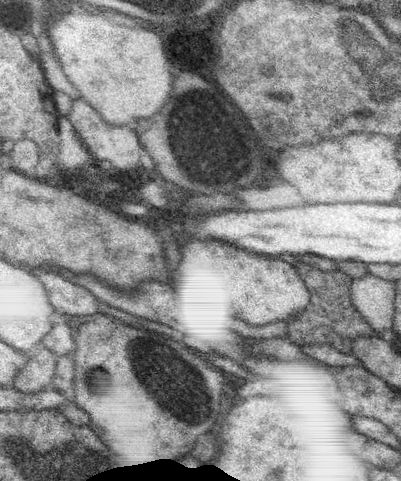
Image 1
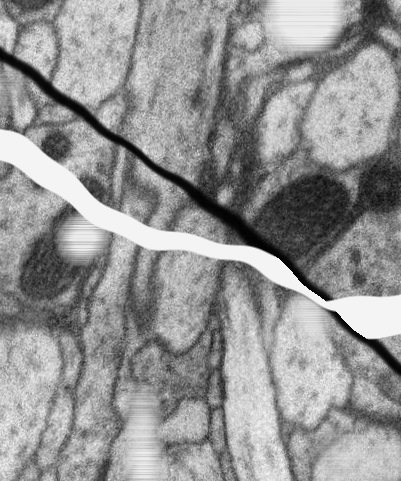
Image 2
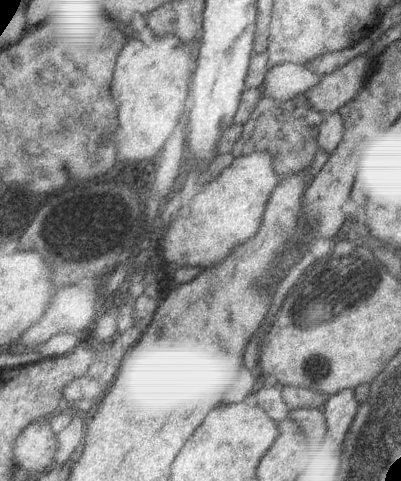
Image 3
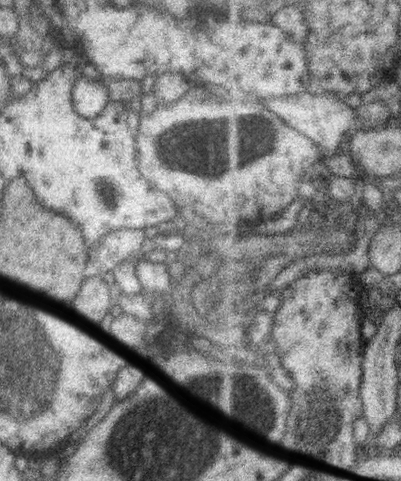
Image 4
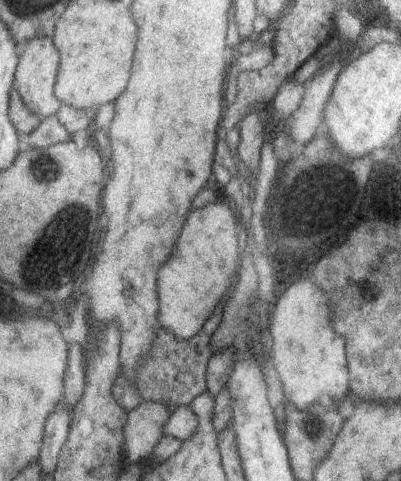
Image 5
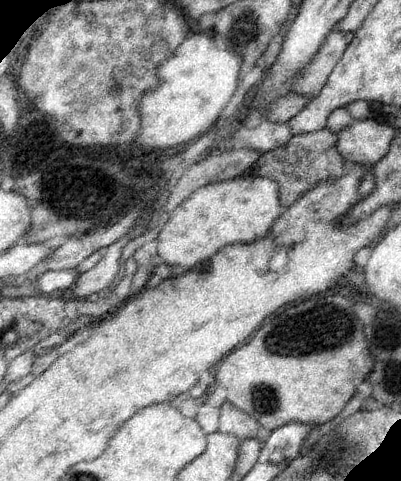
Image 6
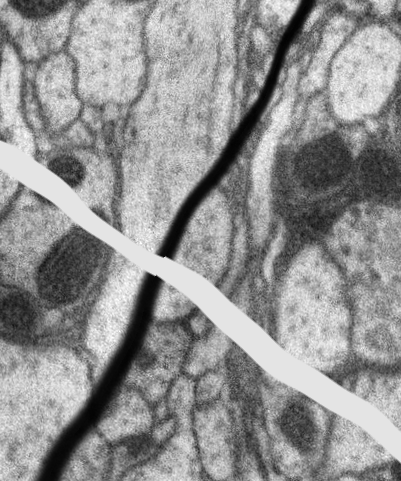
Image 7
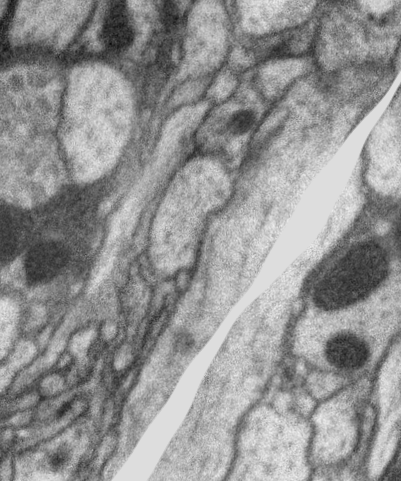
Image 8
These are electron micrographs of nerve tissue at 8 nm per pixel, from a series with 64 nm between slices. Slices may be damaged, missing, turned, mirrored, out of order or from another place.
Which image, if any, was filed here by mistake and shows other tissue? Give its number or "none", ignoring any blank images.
4

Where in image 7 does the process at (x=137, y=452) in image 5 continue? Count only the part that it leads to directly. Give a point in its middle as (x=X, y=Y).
(x=133, y=417)

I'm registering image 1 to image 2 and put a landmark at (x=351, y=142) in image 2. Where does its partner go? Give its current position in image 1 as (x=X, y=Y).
(x=141, y=68)

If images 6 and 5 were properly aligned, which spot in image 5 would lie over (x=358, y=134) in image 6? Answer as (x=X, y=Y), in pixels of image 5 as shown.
(x=159, y=426)

